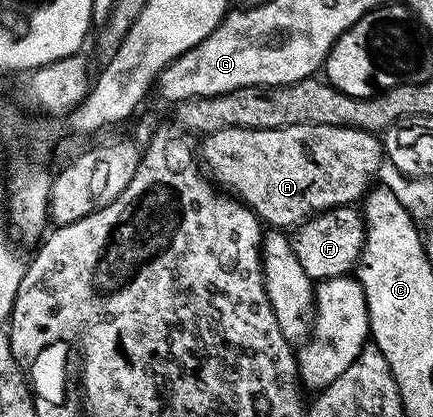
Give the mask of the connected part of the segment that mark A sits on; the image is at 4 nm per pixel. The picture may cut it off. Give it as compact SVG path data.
M295 124L270 130L223 128L223 132L200 139L199 158L208 177L222 191L251 207L266 227L296 228L315 214L360 203L378 181L381 162L383 166L383 142L374 131L331 124Z

